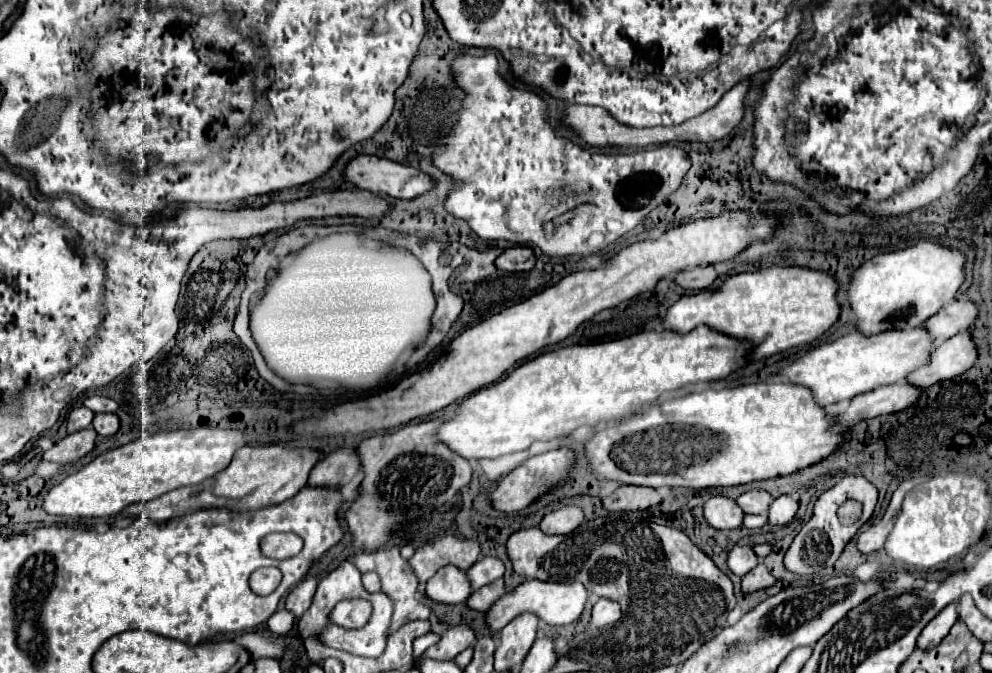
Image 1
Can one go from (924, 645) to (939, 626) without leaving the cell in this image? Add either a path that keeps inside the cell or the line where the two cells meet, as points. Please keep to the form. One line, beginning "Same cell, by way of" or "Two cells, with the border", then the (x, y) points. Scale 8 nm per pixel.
Same cell, by way of (930, 634)

